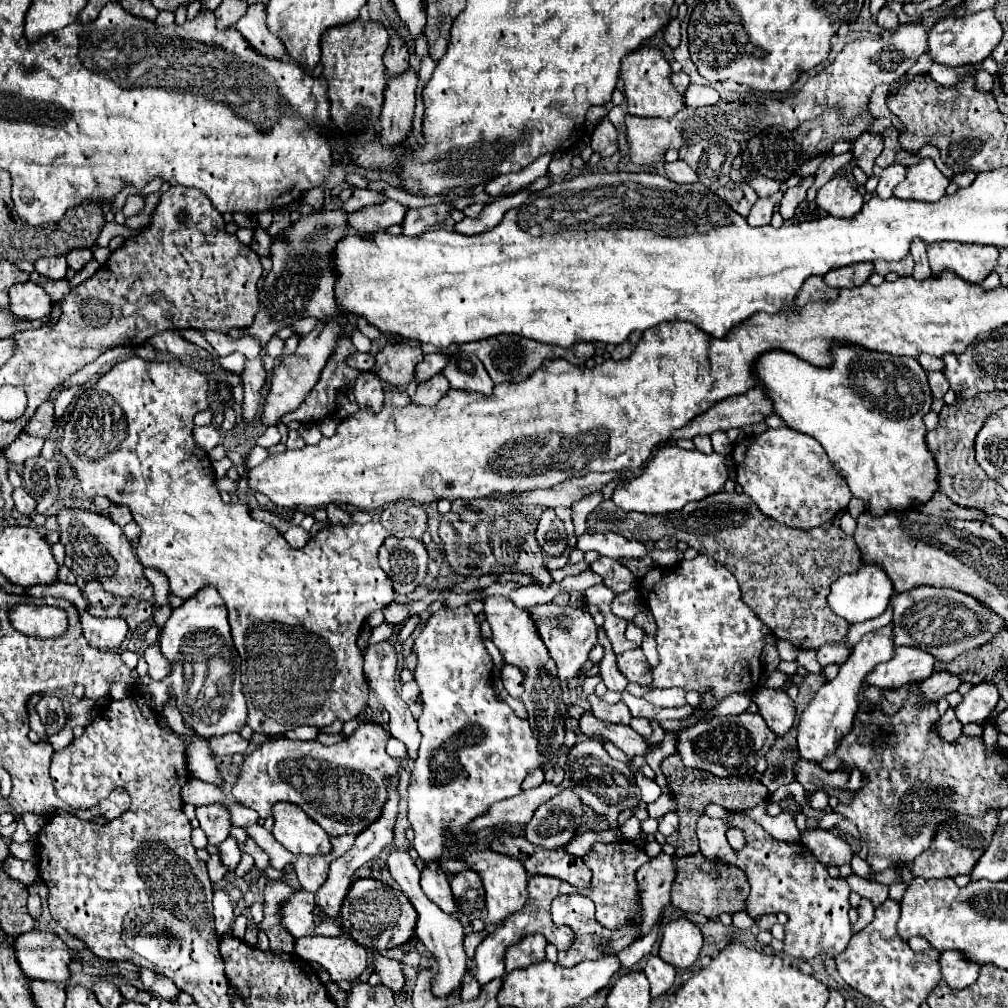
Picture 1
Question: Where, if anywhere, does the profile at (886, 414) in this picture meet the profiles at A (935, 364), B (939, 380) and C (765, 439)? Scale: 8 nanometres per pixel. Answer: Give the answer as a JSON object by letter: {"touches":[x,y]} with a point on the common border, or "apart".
{"A":{"touches":[921,365]},"B":{"touches":[929,385]},"C":{"touches":[826,455]}}

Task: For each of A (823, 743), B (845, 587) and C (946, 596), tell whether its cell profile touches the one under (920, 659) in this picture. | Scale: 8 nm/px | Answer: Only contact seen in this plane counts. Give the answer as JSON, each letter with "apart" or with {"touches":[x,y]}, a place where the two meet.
{"A":{"touches":[879,662]},"B":"apart","C":{"touches":[918,648]}}

